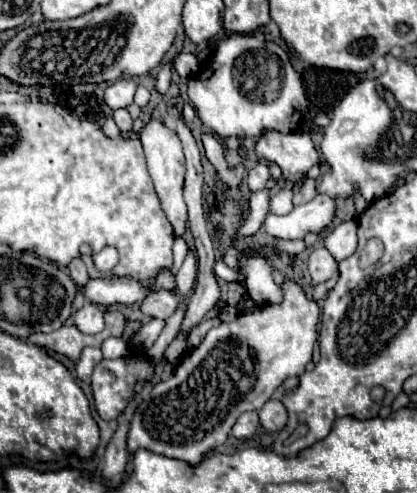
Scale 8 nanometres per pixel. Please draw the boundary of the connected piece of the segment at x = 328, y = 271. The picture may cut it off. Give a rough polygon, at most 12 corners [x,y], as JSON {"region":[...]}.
{"region":[[324,246],[308,258],[314,284],[338,274],[338,262]]}

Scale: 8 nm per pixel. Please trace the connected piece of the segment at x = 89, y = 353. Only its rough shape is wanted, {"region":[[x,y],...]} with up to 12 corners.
{"region":[[84,348],[76,364],[76,376],[88,380],[96,364],[102,362],[102,352],[96,348]]}

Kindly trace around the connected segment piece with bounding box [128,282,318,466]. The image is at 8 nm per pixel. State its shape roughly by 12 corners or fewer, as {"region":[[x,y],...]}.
{"region":[[318,304],[212,328],[128,432],[194,466],[312,360]]}

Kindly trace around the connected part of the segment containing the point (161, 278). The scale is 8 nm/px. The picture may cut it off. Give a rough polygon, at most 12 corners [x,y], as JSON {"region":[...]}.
{"region":[[162,270],[152,290],[168,290],[174,286],[172,272]]}

